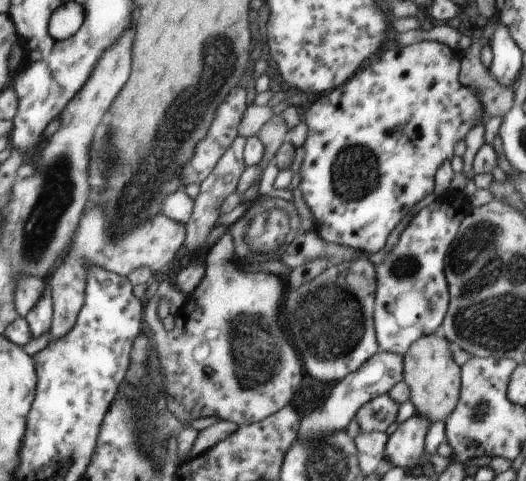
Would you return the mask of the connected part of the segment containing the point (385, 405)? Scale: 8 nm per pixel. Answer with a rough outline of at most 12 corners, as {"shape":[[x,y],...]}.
{"shape":[[388,394],[363,404],[355,419],[361,432],[386,432],[400,404]]}

